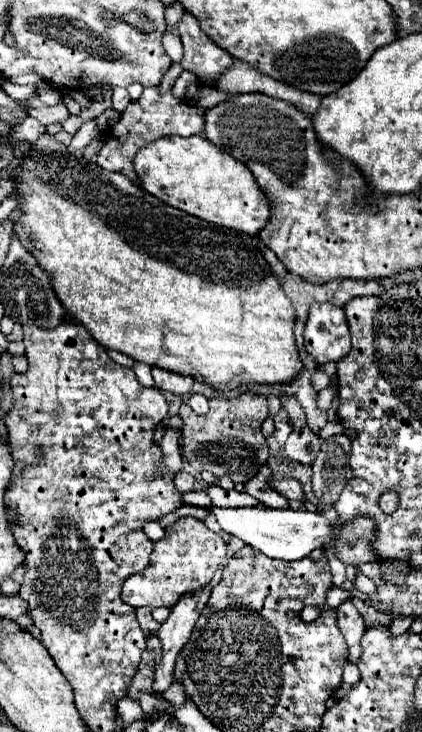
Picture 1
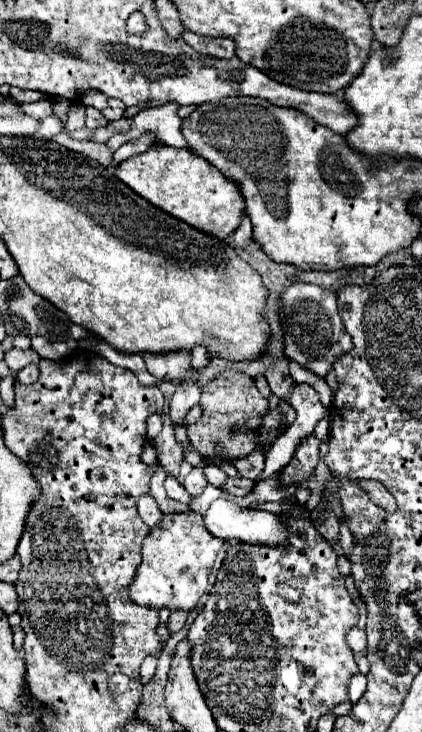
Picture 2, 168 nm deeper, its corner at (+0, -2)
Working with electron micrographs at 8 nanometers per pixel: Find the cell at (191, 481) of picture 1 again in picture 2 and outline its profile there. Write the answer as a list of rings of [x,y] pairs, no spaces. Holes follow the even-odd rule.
[[[192,468],[192,472],[186,476],[186,480],[184,480],[184,488],[186,488],[186,492],[190,494],[190,496],[200,496],[202,494],[202,490],[206,488],[206,478],[204,478],[204,474],[202,474],[202,468]]]

